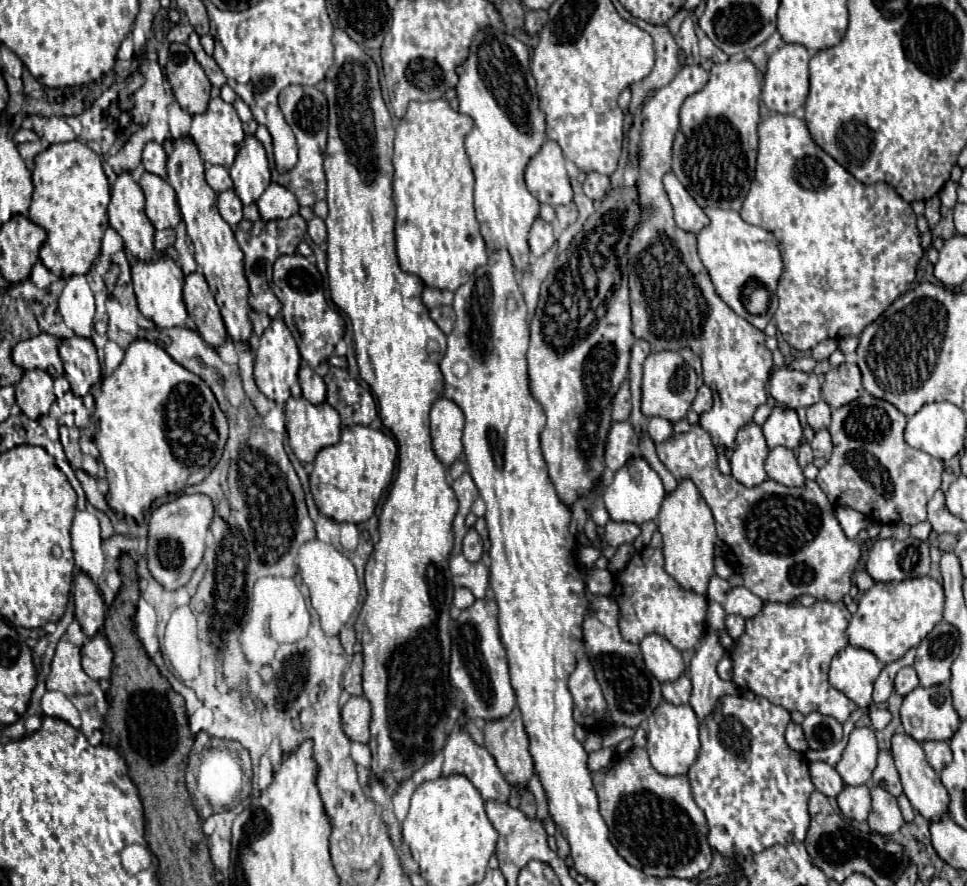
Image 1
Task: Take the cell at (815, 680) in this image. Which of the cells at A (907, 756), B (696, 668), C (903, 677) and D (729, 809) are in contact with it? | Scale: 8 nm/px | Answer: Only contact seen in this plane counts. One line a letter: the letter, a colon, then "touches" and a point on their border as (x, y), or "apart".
A: apart
B: touches (736, 685)
C: apart
D: touches (773, 702)

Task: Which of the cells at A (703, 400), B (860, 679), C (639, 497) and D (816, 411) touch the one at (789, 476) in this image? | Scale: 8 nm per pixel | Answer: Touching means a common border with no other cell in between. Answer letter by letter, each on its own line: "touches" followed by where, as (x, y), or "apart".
A: apart
B: apart
C: apart
D: apart

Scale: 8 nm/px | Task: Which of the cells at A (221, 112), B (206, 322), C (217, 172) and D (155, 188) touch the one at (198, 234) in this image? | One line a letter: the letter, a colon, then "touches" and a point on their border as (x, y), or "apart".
A: touches (197, 149)
B: touches (215, 301)
C: touches (207, 182)
D: touches (175, 199)

